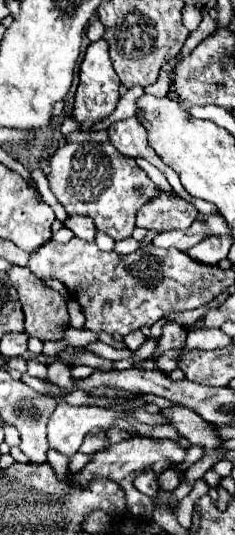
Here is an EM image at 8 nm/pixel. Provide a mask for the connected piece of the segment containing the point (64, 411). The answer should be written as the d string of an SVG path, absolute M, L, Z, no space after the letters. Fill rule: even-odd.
M58 404L58 408L54 410L54 414L50 416L48 420L48 442L50 442L50 448L66 454L66 456L72 456L78 452L84 436L96 428L110 428L110 424L114 420L126 420L128 424L132 424L140 436L156 436L160 438L160 430L162 426L144 426L140 422L136 422L134 418L126 416L126 410L124 412L116 412L112 408L98 408L98 406L70 406L70 404Z

